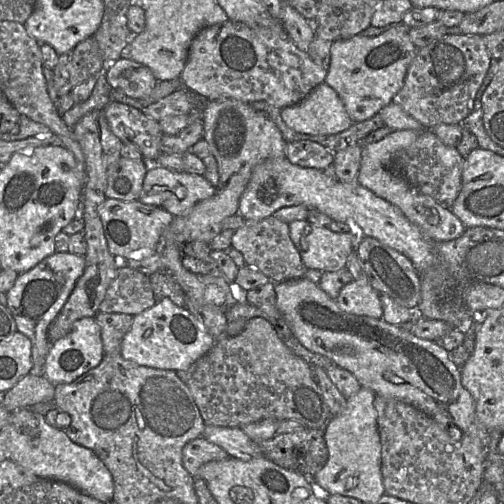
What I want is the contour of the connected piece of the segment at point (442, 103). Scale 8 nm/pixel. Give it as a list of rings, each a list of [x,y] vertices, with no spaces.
[[[446,35],[419,48],[401,90],[393,102],[418,120],[426,130],[439,124],[462,124],[474,110],[475,97],[491,63],[484,36]]]

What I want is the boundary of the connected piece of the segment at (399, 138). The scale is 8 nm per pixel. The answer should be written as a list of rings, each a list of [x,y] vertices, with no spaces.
[[[411,129],[396,130],[378,142],[362,144],[362,159],[357,181],[377,196],[400,208],[428,239],[434,242],[454,240],[465,232],[467,227],[463,222],[448,207],[422,193],[393,168],[397,152],[413,144],[420,134],[420,131]]]

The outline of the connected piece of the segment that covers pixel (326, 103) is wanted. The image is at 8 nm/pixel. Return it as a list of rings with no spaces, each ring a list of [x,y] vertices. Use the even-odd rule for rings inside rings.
[[[326,82],[299,103],[283,108],[281,115],[290,128],[311,135],[336,134],[354,123],[338,93]]]

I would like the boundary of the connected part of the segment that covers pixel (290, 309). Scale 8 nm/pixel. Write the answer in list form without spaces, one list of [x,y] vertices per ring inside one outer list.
[[[307,278],[278,282],[275,284],[275,294],[276,306],[292,335],[306,349],[348,370],[362,387],[372,390],[376,395],[403,401],[441,424],[454,425],[464,433],[485,437],[486,431],[479,426],[476,418],[474,399],[461,383],[460,368],[450,360],[448,351],[438,341],[421,339],[400,325],[390,324],[382,318],[347,313],[318,284]]]

